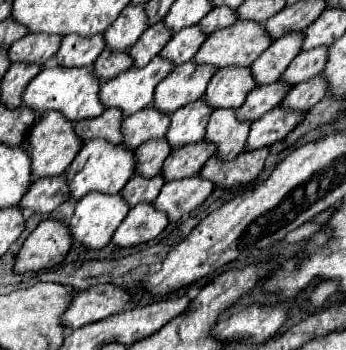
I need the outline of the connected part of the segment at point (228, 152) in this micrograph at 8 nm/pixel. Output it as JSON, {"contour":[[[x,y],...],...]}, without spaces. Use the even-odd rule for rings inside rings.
{"contour":[[[216,109],[210,115],[204,141],[216,145],[218,159],[232,161],[244,149],[248,129],[250,129],[250,123],[236,121],[234,109]],[[236,135],[238,135],[238,143],[236,143]]]}

